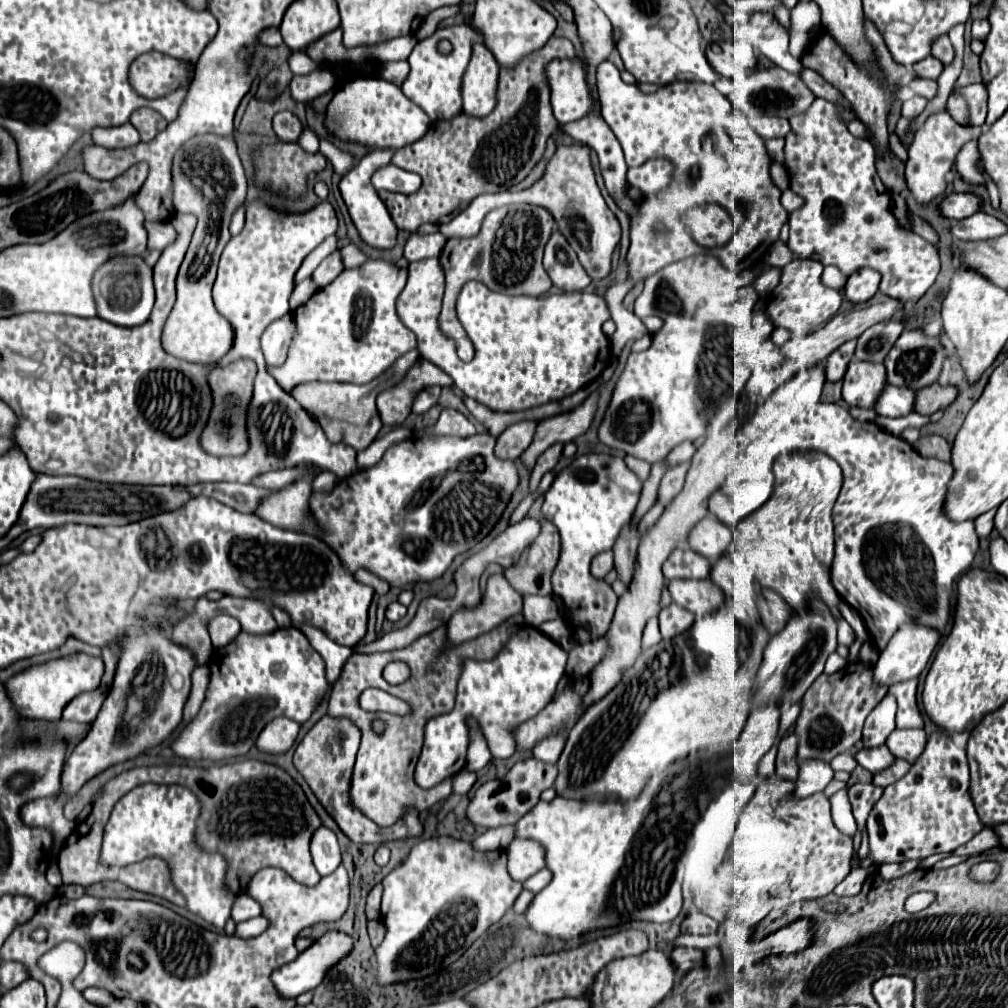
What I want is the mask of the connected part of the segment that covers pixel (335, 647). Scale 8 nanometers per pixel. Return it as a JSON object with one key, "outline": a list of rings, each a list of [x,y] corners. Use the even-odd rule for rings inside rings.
{"outline":[[[302,626],[302,632],[310,640],[312,648],[316,648],[318,654],[324,658],[324,662],[326,662],[326,678],[328,678],[330,684],[334,684],[338,680],[338,676],[340,676],[340,670],[342,670],[346,658],[352,654],[352,650],[332,642],[324,632],[320,632],[314,626]]]}

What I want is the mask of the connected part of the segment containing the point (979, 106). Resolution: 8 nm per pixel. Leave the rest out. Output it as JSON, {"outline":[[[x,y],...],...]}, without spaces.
{"outline":[[[970,84],[960,88],[964,98],[968,98],[970,114],[972,114],[972,126],[982,126],[988,114],[988,92],[984,84]]]}

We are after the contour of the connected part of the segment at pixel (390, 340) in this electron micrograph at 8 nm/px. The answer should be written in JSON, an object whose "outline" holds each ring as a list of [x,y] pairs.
{"outline":[[[368,260],[362,266],[344,270],[334,282],[320,288],[314,298],[294,312],[298,334],[290,346],[288,360],[280,368],[270,368],[268,374],[288,392],[300,382],[352,382],[368,384],[378,378],[396,358],[416,348],[416,336],[400,322],[396,314],[396,298],[406,286],[408,268],[398,268],[386,260]]]}

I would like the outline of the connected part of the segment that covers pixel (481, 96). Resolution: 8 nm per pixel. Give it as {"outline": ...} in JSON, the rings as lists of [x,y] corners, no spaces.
{"outline":[[[472,44],[472,64],[464,72],[462,98],[464,110],[470,116],[486,116],[496,104],[496,84],[500,66],[494,54],[482,44]]]}

